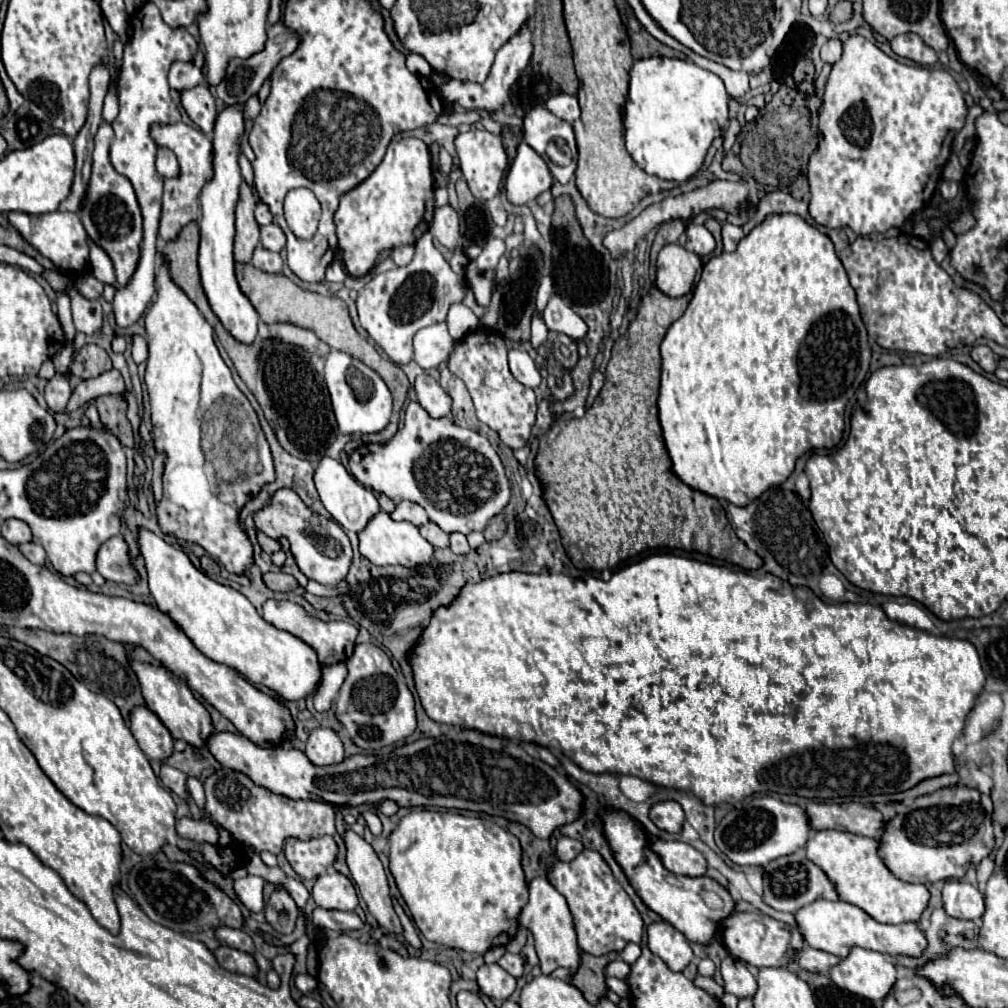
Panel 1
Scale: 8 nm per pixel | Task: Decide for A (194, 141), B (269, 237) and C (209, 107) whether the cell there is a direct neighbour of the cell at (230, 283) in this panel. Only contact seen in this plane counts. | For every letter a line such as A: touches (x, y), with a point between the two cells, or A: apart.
A: touches (207, 181)
B: apart
C: touches (215, 123)

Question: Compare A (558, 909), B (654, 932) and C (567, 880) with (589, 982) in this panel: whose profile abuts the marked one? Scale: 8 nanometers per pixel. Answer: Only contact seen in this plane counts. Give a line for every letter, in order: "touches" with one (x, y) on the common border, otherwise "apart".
A: touches (579, 963)
B: apart
C: touches (599, 955)

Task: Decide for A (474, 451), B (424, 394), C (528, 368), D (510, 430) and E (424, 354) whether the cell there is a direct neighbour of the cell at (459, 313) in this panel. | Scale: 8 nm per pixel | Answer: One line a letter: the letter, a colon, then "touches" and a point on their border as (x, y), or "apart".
A: apart
B: apart
C: apart
D: touches (467, 333)
E: touches (449, 331)

